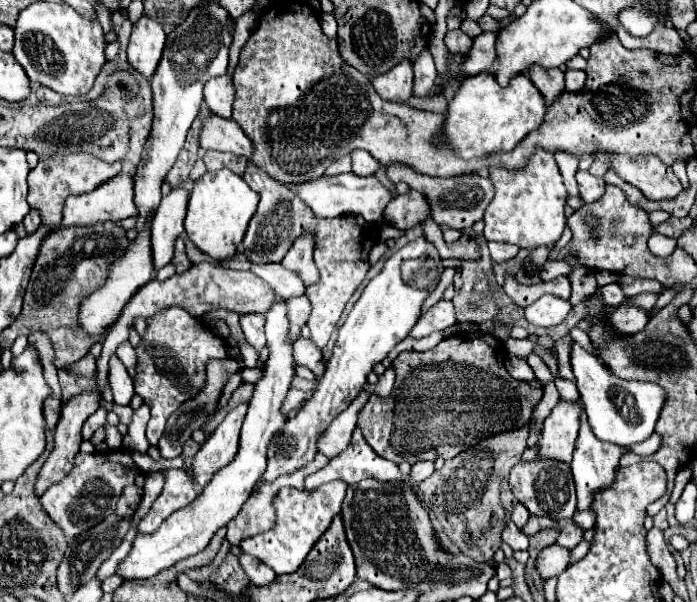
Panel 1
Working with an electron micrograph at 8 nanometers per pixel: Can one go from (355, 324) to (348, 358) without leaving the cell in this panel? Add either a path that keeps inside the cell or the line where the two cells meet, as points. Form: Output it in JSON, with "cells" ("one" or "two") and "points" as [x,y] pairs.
{"cells":"one","points":[[350,341]]}

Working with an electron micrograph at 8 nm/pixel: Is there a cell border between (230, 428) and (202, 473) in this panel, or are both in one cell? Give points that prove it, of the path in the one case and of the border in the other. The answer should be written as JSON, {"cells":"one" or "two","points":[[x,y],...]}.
{"cells":"one","points":[[222,444]]}

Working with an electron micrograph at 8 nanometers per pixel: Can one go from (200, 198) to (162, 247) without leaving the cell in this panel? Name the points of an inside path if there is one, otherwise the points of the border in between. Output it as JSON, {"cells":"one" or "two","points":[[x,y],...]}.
{"cells":"two","points":[[184,235],[184,220],[188,211],[188,204],[190,199],[189,194]]}

